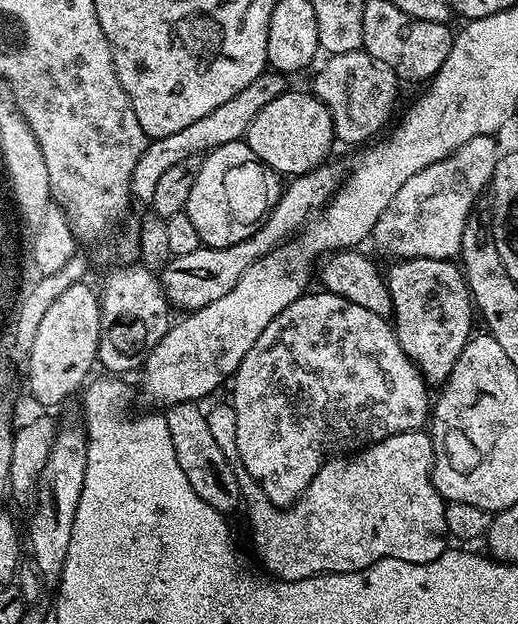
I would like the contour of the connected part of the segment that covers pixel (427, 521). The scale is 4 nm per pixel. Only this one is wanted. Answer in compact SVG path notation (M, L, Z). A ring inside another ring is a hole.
M424 429L412 430L391 436L387 440L374 442L372 446L365 447L364 450L350 452L344 456L338 456L329 459L315 472L311 484L301 493L300 498L292 506L284 508L276 506L271 502L269 497L263 492L251 475L242 473L241 480L241 497L243 499L243 510L249 513L249 526L253 529L253 546L257 549L257 558L270 570L274 579L282 582L294 582L304 578L313 578L316 574L342 574L343 572L359 572L365 570L371 564L375 564L384 558L394 558L395 560L407 560L411 564L427 564L435 560L447 549L447 543L451 535L447 528L447 516L445 515L446 501L439 496L439 492L433 483L433 439L429 437Z

